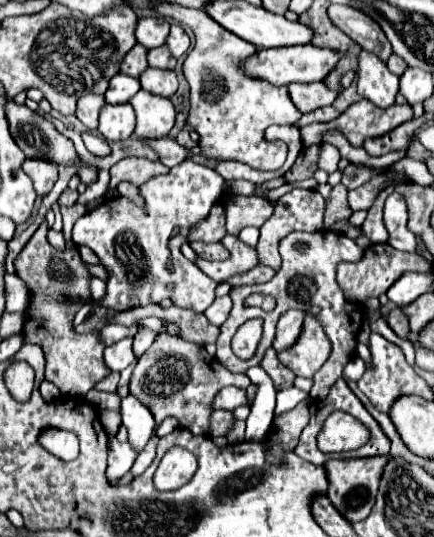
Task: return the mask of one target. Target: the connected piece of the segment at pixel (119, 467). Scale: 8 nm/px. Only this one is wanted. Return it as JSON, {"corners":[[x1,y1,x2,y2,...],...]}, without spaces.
{"corners":[[116,438,110,440,108,446,108,478,110,482,120,480,134,464,136,460,136,450,132,448,130,442,118,442]]}

